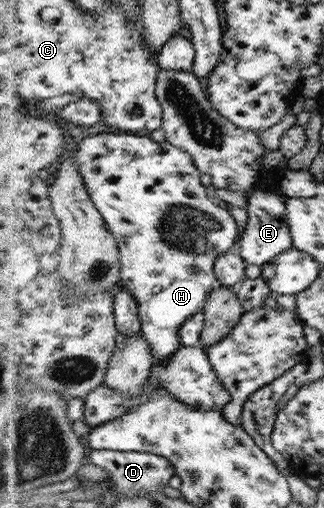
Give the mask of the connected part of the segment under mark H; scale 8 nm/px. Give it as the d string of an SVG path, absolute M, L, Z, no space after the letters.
M103 132L82 140L76 157L86 187L117 237L123 263L122 285L130 288L140 302L143 334L152 344L155 366L166 363L184 346L181 329L188 318L205 312L208 297L219 281L215 271L217 259L236 247L238 221L202 185L203 173L190 152L167 139L158 142L147 133Z

